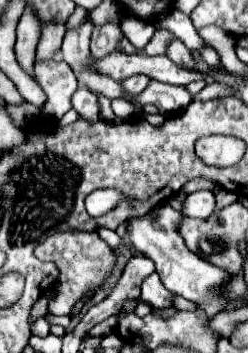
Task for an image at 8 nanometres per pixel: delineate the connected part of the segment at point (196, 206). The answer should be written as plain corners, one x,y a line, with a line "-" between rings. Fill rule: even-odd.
196,191
186,195
182,213
186,217
198,217
198,219
208,219
210,213
214,211
214,193
212,191

